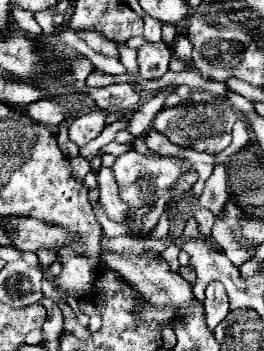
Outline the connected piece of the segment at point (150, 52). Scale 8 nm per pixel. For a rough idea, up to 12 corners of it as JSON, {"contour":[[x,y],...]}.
{"contour":[[164,42],[138,50],[140,76],[154,80],[166,74],[172,58]]}

